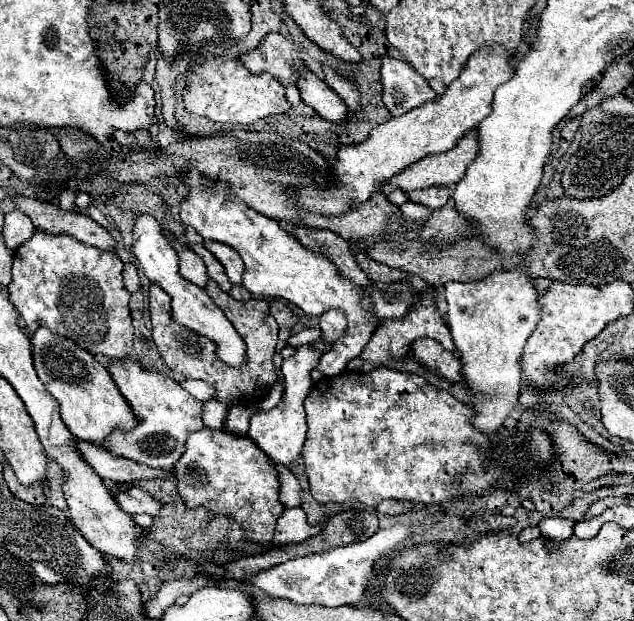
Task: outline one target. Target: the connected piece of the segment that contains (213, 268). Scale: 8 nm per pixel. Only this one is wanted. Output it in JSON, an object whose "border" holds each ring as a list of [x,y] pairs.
{"border":[[[195,244],[193,250],[195,250],[195,254],[199,254],[199,256],[203,258],[205,266],[207,266],[207,274],[209,274],[209,278],[213,278],[213,280],[221,286],[223,292],[229,292],[229,286],[233,286],[233,284],[229,282],[223,264],[221,264],[221,262],[219,262],[219,260],[209,252],[209,250],[205,250],[203,244]]]}

